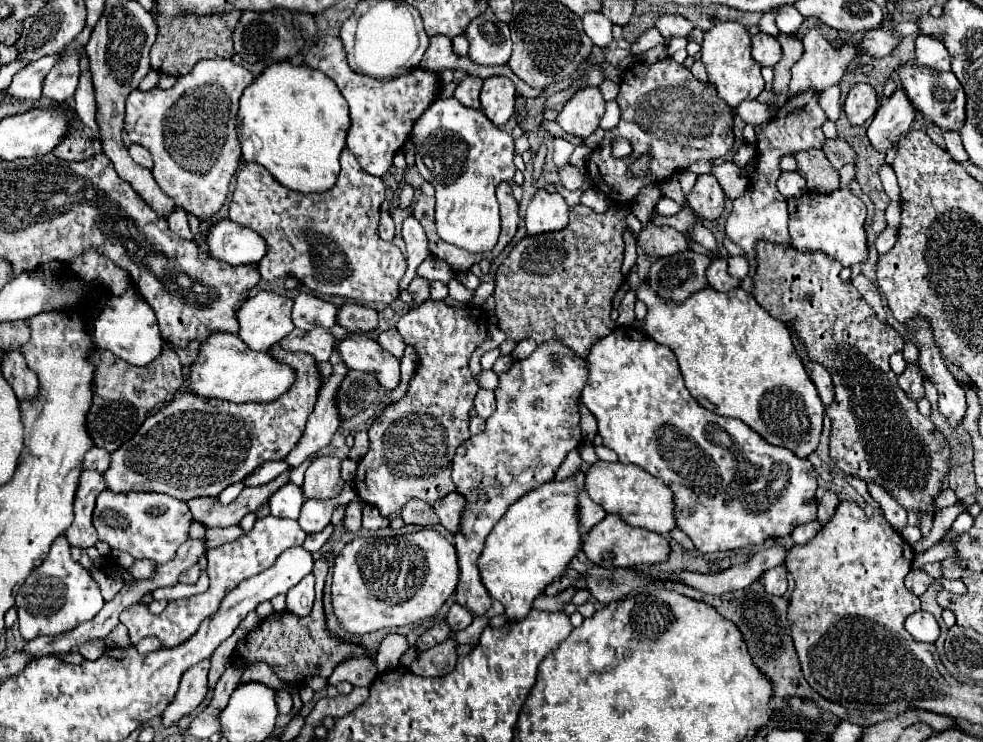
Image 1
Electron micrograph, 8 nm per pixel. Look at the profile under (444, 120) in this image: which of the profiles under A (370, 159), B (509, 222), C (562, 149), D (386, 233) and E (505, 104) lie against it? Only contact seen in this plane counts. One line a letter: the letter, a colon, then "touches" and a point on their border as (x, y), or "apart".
A: touches (420, 114)
B: touches (499, 213)
C: apart
D: apart
E: touches (490, 119)

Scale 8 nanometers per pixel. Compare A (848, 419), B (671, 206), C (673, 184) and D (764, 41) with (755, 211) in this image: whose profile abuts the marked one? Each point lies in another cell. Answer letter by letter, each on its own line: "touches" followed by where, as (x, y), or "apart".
A: touches (768, 241)
B: apart
C: apart
D: apart

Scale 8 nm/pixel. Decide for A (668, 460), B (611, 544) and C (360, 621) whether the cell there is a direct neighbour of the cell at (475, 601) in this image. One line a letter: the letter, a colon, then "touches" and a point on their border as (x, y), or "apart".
A: touches (586, 379)
B: apart
C: touches (458, 567)

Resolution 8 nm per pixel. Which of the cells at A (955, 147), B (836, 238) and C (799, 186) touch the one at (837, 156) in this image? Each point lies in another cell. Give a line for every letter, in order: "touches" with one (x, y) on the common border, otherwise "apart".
A: apart
B: touches (846, 163)
C: apart

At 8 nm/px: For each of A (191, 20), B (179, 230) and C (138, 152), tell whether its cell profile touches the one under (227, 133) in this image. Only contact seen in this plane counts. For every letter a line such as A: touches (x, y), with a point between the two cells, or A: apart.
A: touches (202, 60)
B: touches (182, 209)
C: touches (148, 152)

